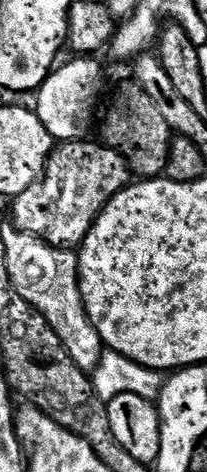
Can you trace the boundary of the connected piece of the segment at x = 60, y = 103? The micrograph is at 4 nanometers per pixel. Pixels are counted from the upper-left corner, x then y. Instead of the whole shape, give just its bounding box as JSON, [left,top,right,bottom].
[34,59,104,142]

